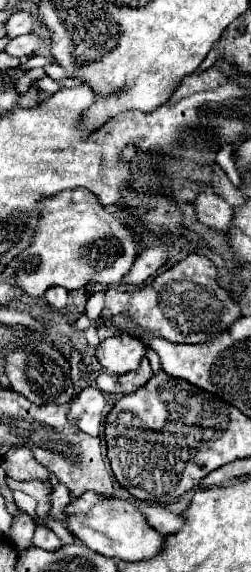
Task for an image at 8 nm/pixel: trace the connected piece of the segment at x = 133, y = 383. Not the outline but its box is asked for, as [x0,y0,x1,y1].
[118,356,152,394]

